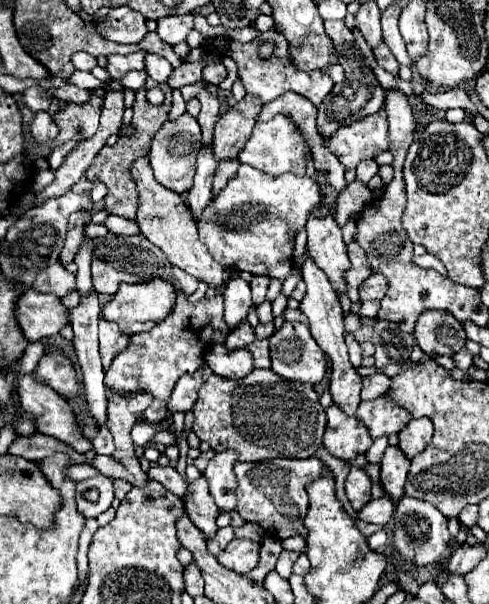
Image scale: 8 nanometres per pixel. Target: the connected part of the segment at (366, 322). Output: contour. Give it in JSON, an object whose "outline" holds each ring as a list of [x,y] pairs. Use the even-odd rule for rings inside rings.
{"outline":[[[361,317],[361,327],[352,333],[357,342],[362,345],[362,349],[364,349],[364,355],[372,355],[372,353],[374,353],[374,345],[372,344],[372,331],[377,319],[378,317]]]}

